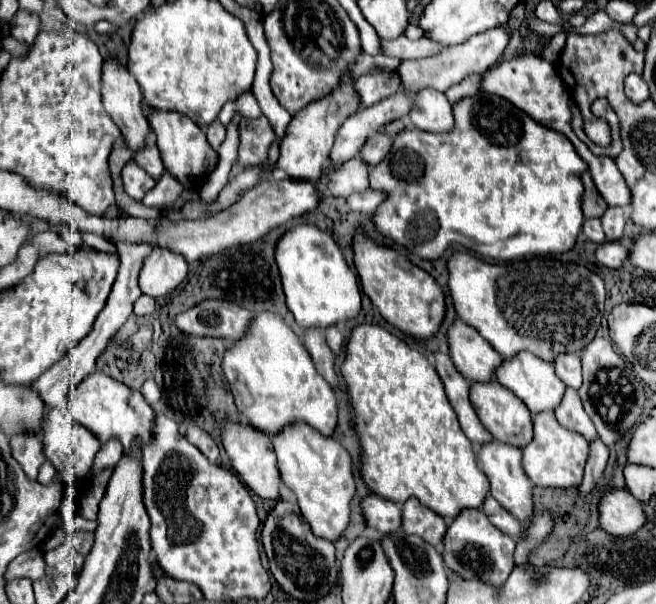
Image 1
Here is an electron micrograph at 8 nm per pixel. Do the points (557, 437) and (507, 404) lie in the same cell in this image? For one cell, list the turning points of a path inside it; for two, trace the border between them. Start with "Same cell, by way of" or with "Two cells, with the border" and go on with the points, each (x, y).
Two cells, with the border (522, 450), (534, 438), (533, 415)

